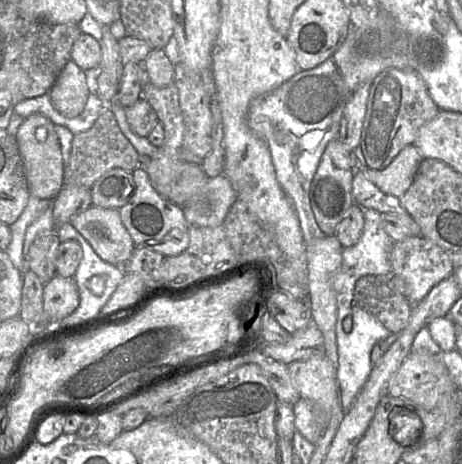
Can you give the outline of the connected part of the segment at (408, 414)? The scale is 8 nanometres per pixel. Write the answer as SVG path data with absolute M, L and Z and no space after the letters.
M395 407L389 415L389 433L402 446L416 443L421 435L419 416L404 407Z

